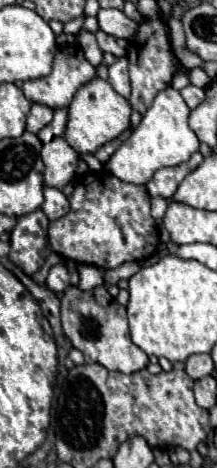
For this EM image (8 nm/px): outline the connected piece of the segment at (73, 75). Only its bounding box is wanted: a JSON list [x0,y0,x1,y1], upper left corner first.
[22,46,96,110]

